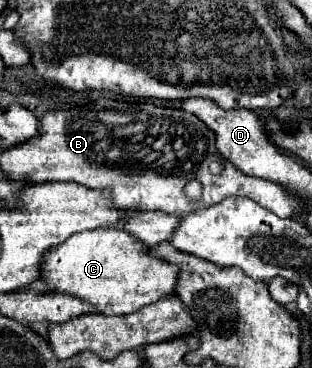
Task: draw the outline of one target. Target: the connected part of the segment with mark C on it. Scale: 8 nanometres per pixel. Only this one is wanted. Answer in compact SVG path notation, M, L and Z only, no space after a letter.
M98 228L70 236L64 244L44 256L42 280L50 290L70 292L96 306L100 314L118 316L140 310L166 296L176 294L180 268L150 254L138 238L118 228Z

